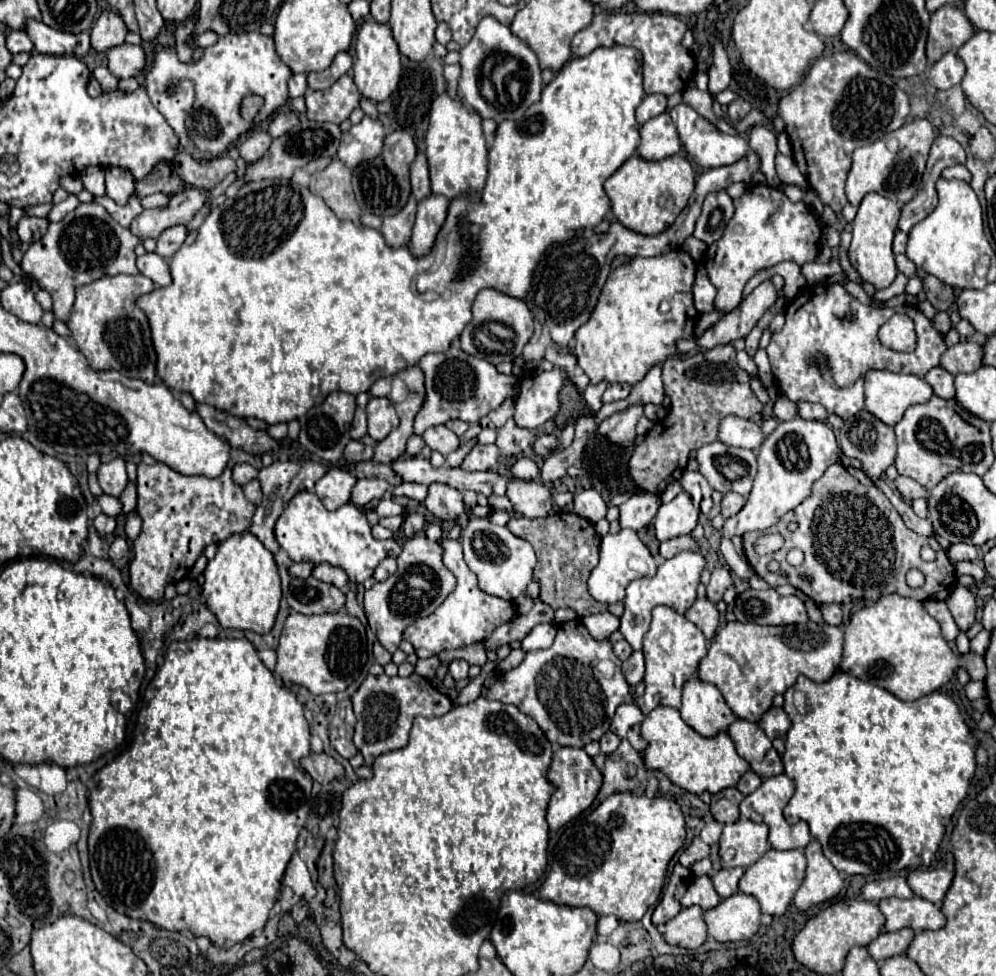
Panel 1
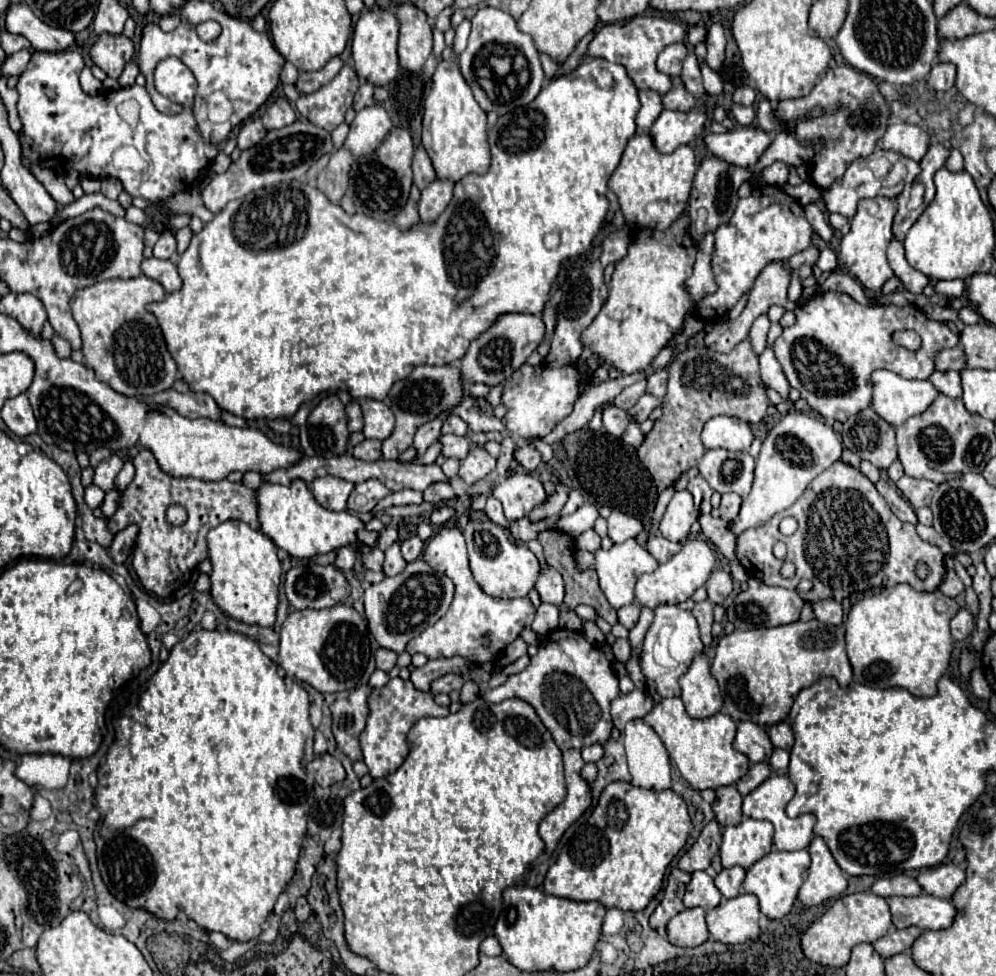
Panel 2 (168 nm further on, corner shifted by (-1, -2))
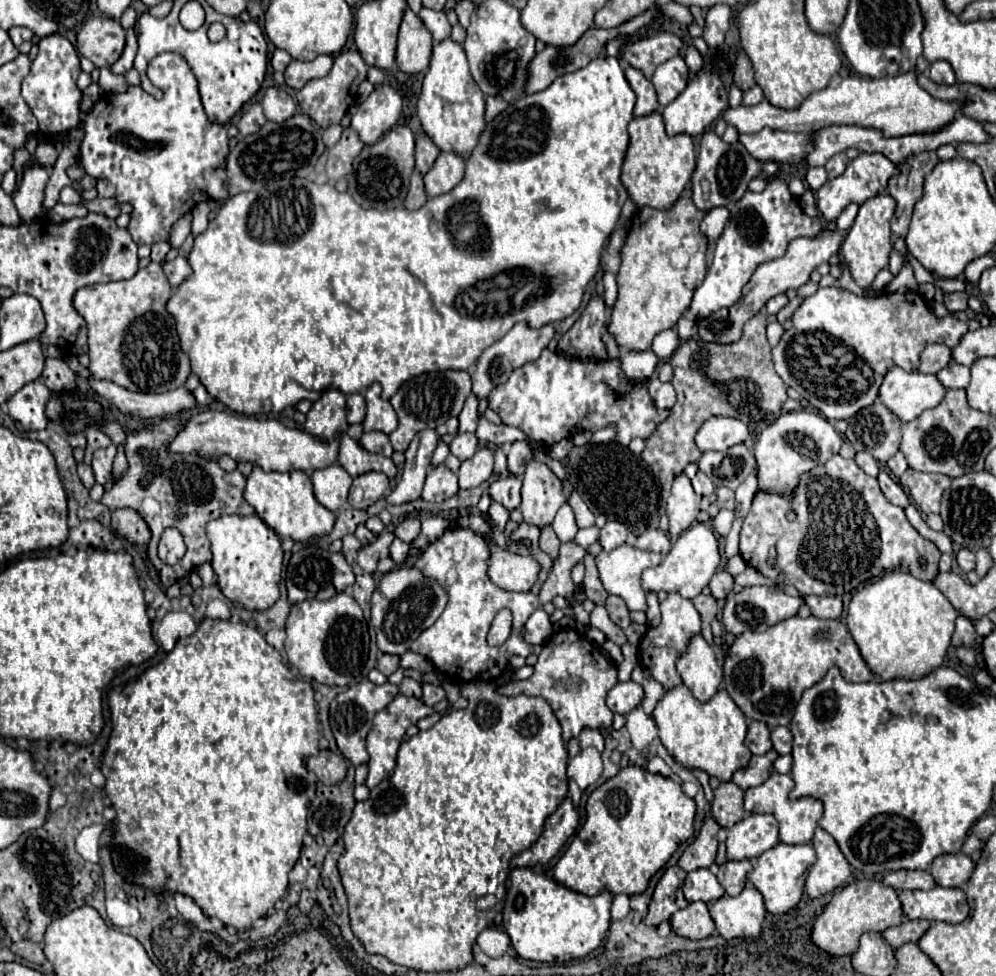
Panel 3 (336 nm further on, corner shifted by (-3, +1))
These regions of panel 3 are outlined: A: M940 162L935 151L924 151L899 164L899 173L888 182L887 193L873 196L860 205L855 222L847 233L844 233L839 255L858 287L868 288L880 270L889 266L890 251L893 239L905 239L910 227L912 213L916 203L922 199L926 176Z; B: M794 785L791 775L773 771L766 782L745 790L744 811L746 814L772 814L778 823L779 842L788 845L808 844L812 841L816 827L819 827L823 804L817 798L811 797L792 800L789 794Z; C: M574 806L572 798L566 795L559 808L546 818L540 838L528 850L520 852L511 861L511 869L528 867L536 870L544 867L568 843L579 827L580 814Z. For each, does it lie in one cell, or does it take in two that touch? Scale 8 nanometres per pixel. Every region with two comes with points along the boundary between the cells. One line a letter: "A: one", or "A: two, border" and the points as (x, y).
A: two, border (887, 193), (896, 203), (890, 219), (890, 231), (894, 237)
B: one
C: one

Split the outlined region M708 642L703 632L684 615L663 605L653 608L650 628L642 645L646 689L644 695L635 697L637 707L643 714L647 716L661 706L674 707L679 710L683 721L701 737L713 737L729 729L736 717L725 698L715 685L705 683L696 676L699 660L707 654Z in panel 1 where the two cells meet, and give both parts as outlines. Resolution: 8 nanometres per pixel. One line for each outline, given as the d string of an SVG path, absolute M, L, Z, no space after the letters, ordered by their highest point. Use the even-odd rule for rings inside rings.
M660 605L653 608L649 631L647 631L642 651L645 657L644 695L635 697L637 707L646 716L661 706L681 710L683 687L696 677L699 660L707 654L708 640L703 632L684 615L670 607Z
M693 677L685 683L682 694L681 718L701 737L726 732L736 720L719 689Z

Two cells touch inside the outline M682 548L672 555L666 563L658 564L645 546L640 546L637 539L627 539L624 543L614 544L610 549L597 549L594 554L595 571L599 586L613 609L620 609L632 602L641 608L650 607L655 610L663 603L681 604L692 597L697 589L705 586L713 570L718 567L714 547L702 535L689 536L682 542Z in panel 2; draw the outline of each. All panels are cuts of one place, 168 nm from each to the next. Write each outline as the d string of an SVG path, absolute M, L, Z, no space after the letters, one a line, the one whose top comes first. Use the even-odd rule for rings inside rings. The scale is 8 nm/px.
M690 535L681 545L680 551L672 555L666 563L659 564L655 571L646 573L638 579L635 586L635 600L641 608L650 607L655 610L663 603L681 604L687 601L697 589L705 586L713 570L718 567L719 563L716 564L716 559L714 559L717 553L702 535Z
M635 538L627 539L624 543L614 544L608 550L599 548L593 554L600 589L610 606L616 610L635 602L635 586L640 576L652 573L659 567L654 556L650 555L645 546L640 546Z

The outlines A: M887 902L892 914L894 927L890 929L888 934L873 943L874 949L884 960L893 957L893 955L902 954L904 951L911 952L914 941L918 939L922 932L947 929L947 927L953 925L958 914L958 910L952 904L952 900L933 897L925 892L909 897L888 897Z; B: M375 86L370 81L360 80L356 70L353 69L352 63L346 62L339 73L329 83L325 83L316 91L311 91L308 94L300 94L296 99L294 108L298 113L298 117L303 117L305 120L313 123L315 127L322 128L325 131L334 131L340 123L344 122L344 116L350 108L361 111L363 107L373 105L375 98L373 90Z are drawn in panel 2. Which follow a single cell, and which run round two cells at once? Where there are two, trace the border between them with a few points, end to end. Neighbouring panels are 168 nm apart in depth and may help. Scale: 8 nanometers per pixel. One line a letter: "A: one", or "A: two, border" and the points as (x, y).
A: two, border (894, 927), (904, 928), (914, 925), (923, 931)
B: two, border (361, 80), (352, 100), (353, 106)

